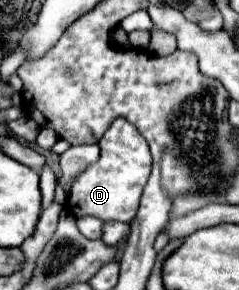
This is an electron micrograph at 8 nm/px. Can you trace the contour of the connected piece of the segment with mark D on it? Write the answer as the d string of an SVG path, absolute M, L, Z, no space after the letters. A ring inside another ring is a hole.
M116 118L98 146L100 160L76 178L66 202L66 210L72 212L72 216L76 218L88 214L100 220L118 220L130 224L138 212L142 190L152 172L152 156L148 144L130 122L126 122L124 118Z

